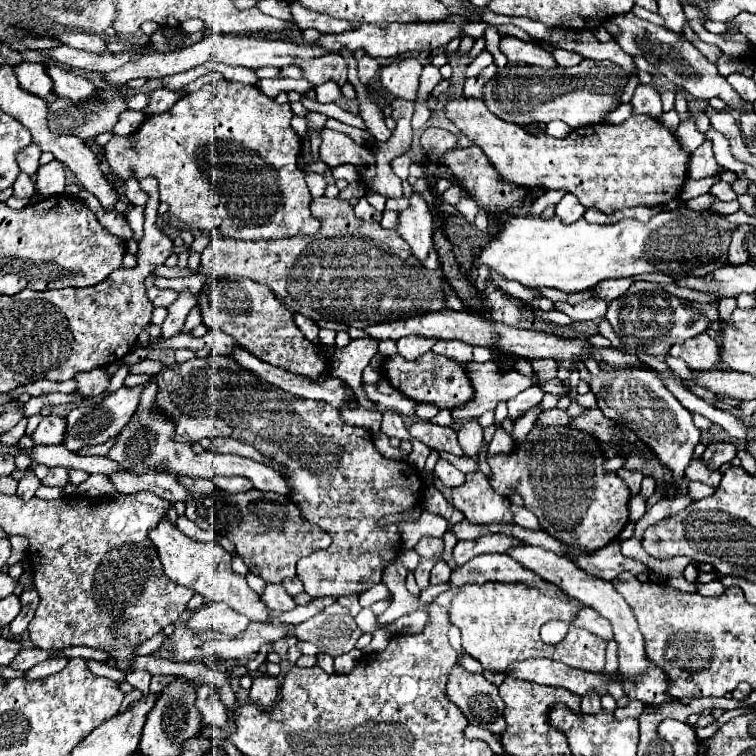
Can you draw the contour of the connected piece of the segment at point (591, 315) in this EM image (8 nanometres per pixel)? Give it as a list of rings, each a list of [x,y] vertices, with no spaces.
[[[584,300],[580,304],[568,304],[568,302],[554,302],[554,310],[564,312],[572,318],[572,322],[582,322],[582,320],[598,320],[606,314],[606,302],[604,300]]]

